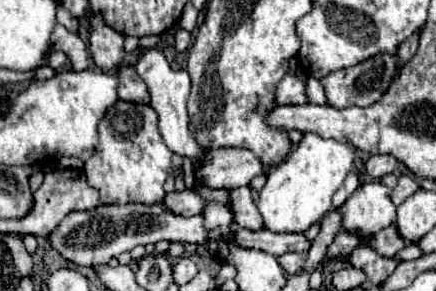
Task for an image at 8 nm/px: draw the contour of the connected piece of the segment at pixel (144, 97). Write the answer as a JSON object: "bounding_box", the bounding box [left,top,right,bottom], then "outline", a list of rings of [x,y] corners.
{"bounding_box":[119,68,151,104],"outline":[[[125,68],[119,72],[119,98],[135,104],[149,104],[151,96],[147,84],[139,78],[135,68]]]}

